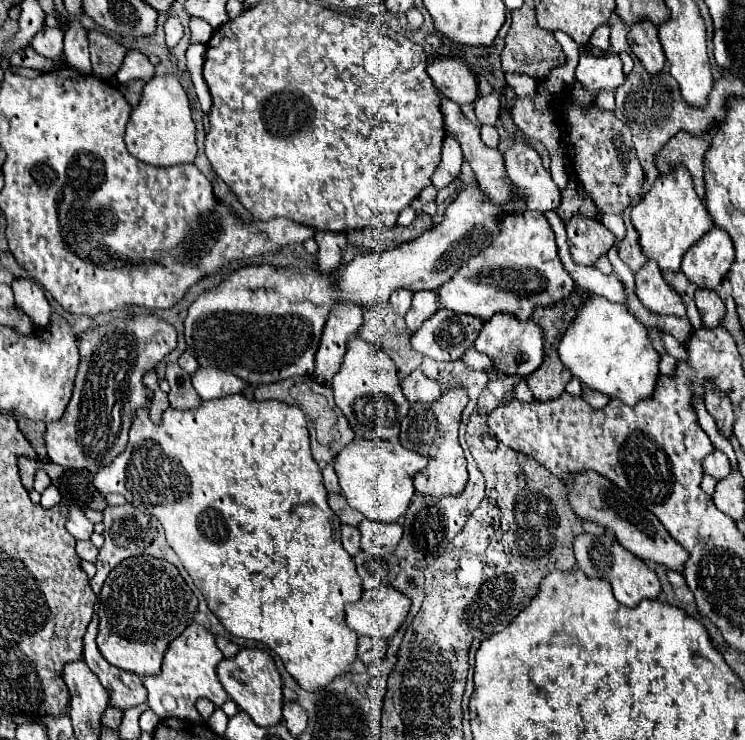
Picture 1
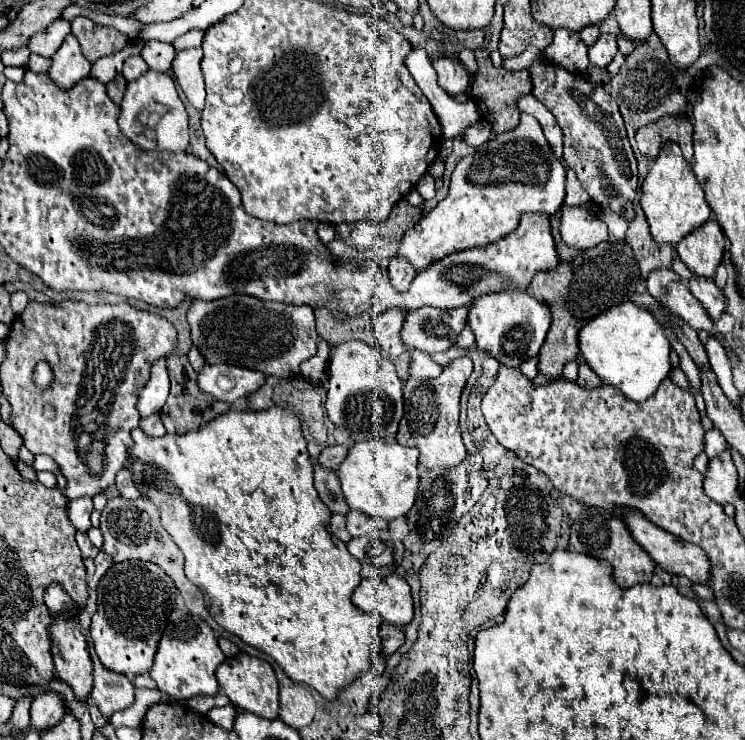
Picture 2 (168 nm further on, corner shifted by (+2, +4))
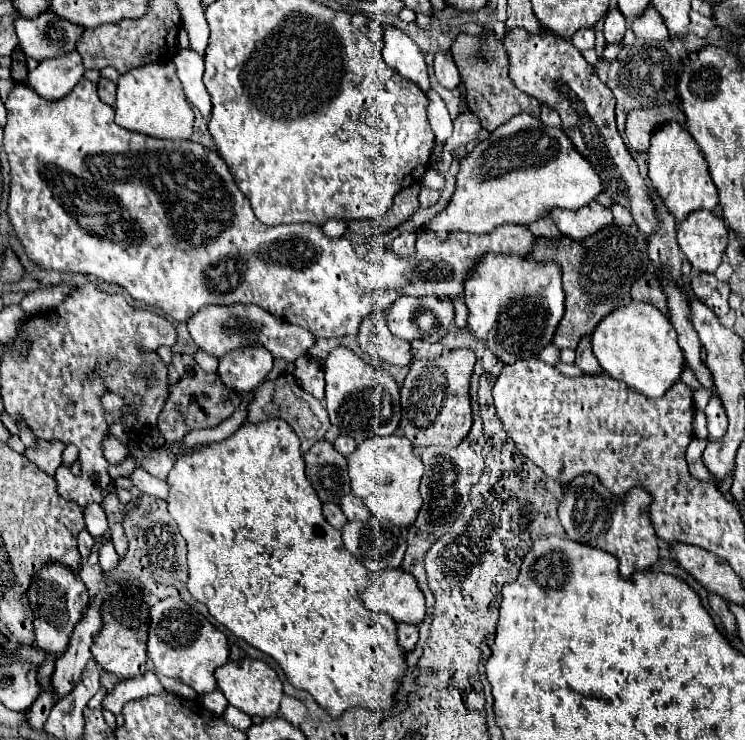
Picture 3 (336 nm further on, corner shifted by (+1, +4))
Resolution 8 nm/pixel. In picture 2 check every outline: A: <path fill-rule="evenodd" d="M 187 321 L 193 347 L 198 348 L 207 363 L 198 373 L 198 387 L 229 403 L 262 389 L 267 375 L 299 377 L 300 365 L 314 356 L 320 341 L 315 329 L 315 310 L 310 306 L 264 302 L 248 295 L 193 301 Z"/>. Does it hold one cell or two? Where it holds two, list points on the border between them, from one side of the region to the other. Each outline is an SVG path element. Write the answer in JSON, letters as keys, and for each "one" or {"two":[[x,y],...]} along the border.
{"A":{"two":[[207,365],[230,363],[259,369],[267,374]]}}

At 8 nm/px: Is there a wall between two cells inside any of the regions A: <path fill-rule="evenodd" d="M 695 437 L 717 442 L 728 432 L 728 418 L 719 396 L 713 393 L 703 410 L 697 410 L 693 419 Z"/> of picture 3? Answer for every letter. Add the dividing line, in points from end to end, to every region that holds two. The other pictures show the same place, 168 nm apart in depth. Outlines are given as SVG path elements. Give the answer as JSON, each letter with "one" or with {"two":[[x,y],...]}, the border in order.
{"A":{"two":[[703,410],[707,431],[706,439]]}}

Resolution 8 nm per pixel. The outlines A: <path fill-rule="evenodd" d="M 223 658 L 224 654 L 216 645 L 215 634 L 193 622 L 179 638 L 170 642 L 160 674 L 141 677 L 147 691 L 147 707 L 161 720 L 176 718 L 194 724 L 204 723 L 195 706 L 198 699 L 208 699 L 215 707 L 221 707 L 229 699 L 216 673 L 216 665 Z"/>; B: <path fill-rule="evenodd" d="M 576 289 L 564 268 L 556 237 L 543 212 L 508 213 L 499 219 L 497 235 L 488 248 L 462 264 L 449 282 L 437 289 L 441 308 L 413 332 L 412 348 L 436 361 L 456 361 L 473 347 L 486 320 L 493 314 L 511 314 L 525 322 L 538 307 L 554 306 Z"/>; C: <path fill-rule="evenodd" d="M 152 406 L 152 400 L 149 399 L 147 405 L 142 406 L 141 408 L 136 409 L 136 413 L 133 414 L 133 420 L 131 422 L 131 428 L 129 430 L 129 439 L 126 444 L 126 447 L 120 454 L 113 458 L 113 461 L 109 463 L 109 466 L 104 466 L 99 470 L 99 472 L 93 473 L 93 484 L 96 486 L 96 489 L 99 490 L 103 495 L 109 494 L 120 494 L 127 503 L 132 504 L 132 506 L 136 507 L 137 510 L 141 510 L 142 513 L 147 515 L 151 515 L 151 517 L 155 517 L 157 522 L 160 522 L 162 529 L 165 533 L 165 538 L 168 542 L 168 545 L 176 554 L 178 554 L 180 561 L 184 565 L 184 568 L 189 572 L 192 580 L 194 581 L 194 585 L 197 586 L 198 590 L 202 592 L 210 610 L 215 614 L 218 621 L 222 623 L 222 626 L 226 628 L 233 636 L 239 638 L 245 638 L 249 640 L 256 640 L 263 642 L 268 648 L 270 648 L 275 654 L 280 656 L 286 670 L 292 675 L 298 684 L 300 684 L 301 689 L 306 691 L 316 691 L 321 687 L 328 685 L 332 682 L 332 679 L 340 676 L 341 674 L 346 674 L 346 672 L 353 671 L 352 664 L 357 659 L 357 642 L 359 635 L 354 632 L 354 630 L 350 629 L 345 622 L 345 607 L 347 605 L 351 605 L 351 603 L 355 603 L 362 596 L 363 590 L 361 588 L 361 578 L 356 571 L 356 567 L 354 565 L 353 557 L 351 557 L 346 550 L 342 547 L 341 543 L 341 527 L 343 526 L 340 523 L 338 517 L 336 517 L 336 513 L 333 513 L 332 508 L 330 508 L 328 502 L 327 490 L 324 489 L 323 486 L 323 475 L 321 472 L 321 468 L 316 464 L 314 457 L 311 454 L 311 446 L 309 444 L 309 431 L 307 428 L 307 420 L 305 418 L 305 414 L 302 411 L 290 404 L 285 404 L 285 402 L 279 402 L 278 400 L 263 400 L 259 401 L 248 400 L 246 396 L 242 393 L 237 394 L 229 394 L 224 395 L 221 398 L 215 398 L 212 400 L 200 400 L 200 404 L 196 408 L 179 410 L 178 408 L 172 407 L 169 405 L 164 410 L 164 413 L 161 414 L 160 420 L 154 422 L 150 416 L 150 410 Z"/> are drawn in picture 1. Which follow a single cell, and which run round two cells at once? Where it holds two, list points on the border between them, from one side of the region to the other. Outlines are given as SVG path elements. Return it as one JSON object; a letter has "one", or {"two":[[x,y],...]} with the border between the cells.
{"A":"one","B":{"two":[[441,307],[448,307],[459,313],[470,313],[483,322]]},"C":"one"}

